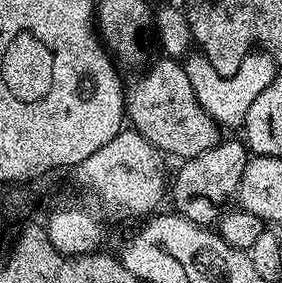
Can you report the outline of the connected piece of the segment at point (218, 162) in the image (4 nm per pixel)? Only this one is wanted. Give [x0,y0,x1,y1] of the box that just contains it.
[170,140,250,227]

